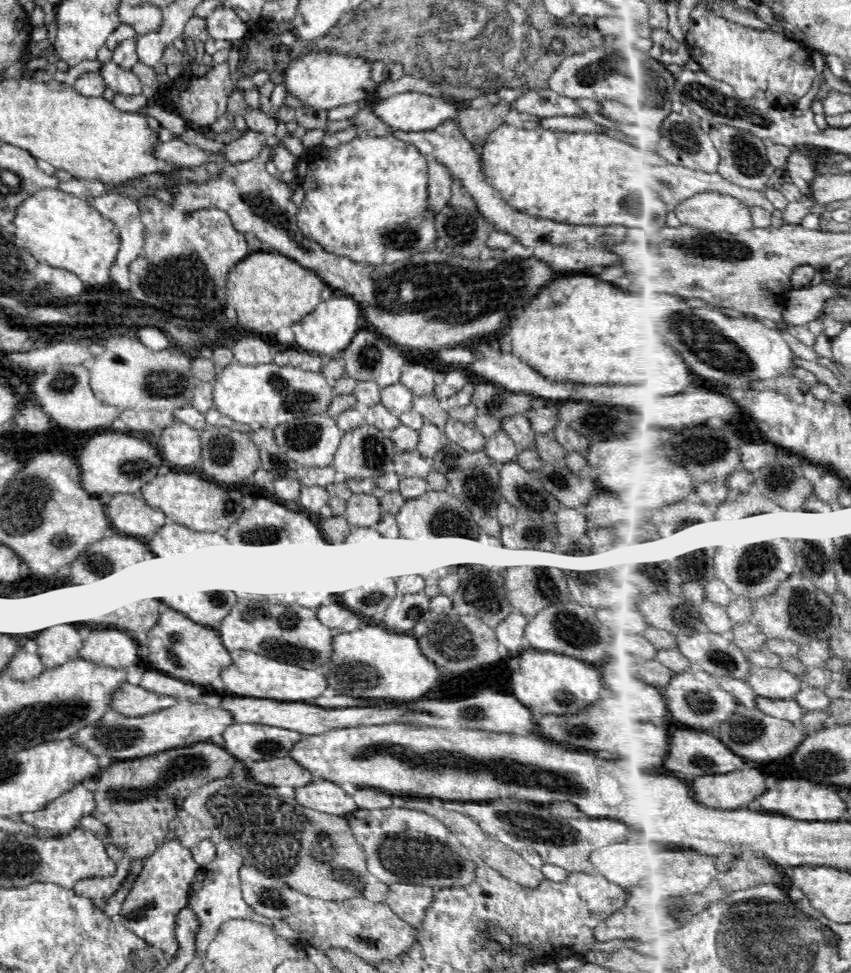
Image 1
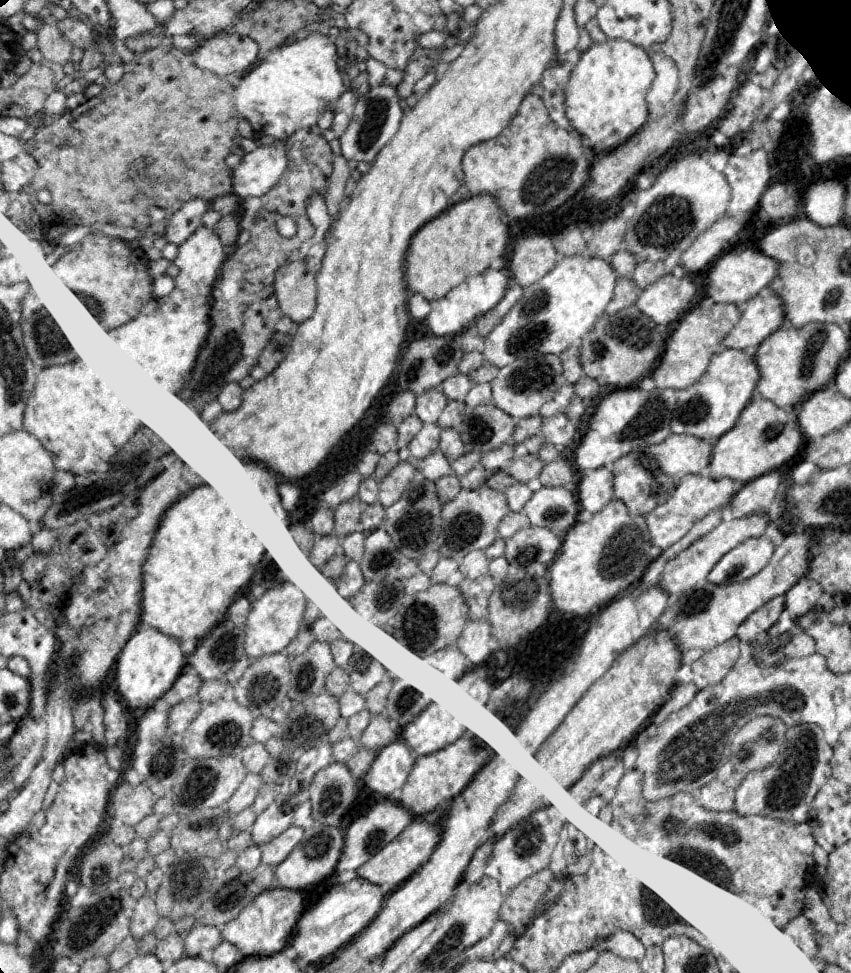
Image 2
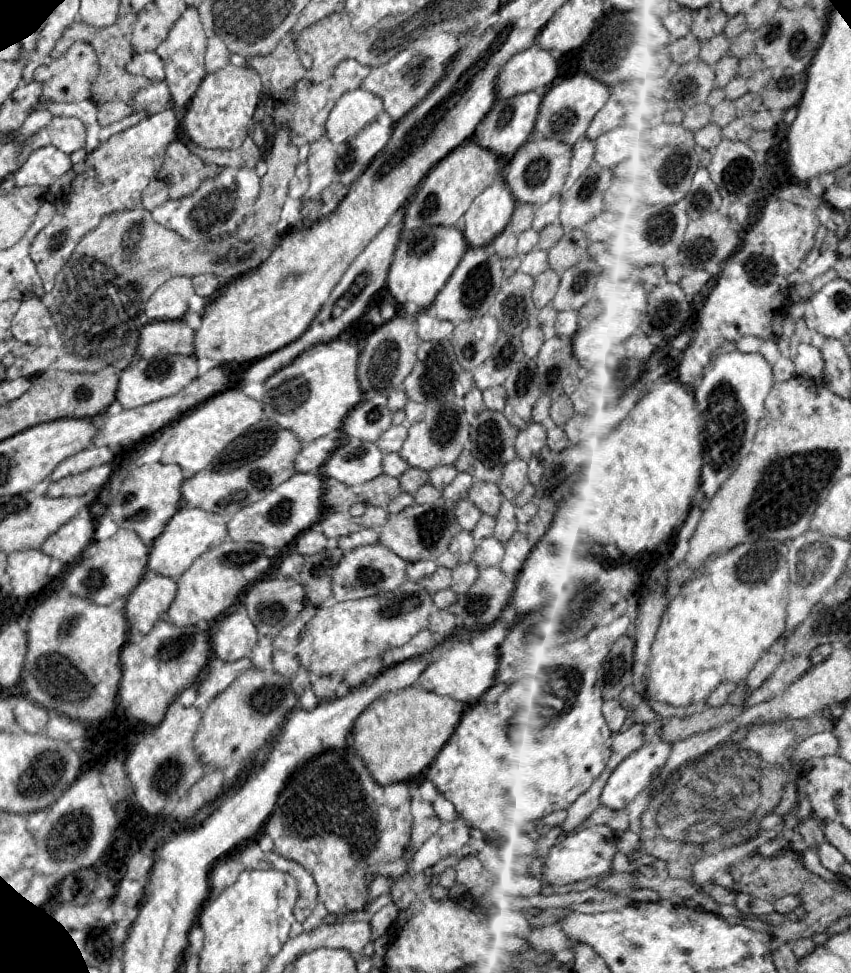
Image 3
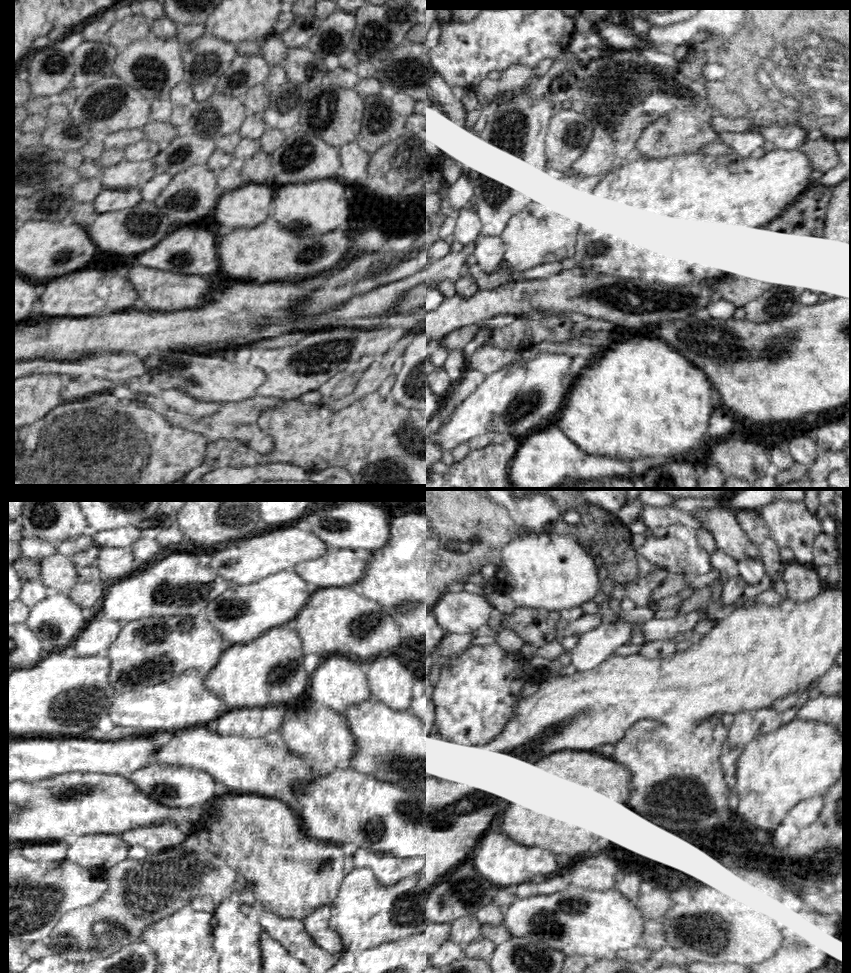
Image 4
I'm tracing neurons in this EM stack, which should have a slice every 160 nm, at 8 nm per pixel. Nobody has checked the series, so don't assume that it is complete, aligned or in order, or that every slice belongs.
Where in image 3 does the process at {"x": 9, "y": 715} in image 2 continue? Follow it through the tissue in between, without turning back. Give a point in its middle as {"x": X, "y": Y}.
{"x": 831, "y": 310}

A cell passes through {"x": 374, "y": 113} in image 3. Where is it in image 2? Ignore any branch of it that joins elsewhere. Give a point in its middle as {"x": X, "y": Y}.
{"x": 475, "y": 907}

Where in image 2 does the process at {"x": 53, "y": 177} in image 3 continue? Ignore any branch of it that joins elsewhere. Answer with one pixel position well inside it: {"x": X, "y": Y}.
{"x": 842, "y": 812}

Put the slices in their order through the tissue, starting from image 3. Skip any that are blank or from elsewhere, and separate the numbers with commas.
3, 1, 4, 2

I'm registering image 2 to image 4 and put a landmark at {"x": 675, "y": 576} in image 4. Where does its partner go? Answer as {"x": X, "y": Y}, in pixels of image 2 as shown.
{"x": 397, "y": 22}

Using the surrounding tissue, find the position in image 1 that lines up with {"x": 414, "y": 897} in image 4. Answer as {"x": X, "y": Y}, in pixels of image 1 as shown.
{"x": 11, "y": 855}

